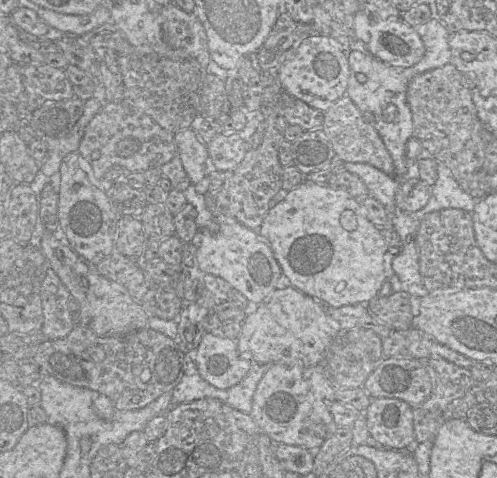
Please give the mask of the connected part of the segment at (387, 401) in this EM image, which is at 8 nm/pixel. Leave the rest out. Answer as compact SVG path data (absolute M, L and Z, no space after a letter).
M375 398L364 412L370 435L393 450L410 450L415 442L413 408L396 398Z

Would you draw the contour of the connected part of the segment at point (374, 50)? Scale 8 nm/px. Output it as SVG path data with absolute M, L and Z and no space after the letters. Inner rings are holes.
M362 9L354 16L353 28L356 37L366 45L367 52L387 65L408 68L423 57L424 45L421 38L416 30L402 19L395 22L375 22Z

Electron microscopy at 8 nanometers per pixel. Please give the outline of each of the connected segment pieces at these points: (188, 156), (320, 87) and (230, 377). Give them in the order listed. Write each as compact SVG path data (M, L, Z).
M192 128L174 134L177 155L180 157L184 170L191 184L196 185L206 176L206 161L209 158L207 146L199 139Z
M311 35L304 38L282 56L279 80L283 91L312 108L326 111L335 101L346 95L349 78L347 53L330 37Z
M205 332L196 349L200 375L216 388L227 389L236 385L253 365L252 361L241 357L236 341Z

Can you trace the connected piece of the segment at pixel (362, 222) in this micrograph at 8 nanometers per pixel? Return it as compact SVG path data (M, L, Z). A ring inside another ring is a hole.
M304 180L276 206L269 208L258 234L268 243L283 274L297 290L318 299L322 305L339 308L347 305L365 304L375 299L387 280L384 270L386 242L377 228L367 218L367 210L360 200L343 190L336 190L327 184ZM344 210L352 210L357 218L354 231L345 230L340 224Z

